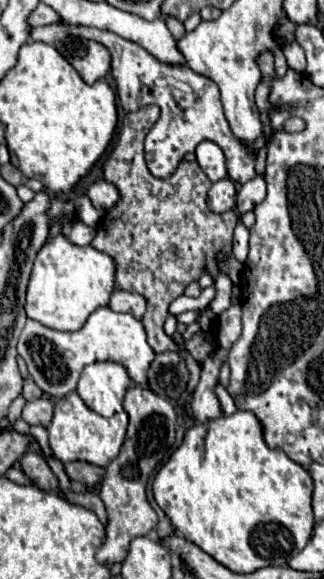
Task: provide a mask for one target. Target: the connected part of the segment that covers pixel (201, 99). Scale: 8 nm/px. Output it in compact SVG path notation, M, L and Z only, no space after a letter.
M54 22L48 26L36 26L30 28L30 38L54 44L56 40L62 40L66 36L78 36L88 38L104 44L112 54L112 76L116 82L120 104L126 112L136 112L138 108L146 104L158 104L162 114L160 120L152 126L150 134L146 136L146 162L150 172L156 178L168 178L172 170L176 170L176 164L180 158L184 158L188 152L194 152L196 146L204 140L210 140L218 144L226 156L228 176L230 180L238 184L246 184L256 176L254 172L254 160L252 154L244 154L244 146L236 142L234 134L230 132L228 120L224 116L222 104L220 104L220 92L218 86L196 72L192 72L188 66L170 66L158 62L152 54L148 54L142 46L136 42L130 42L126 38L120 38L118 34L112 34L108 30L98 30L92 26L74 26L66 22Z

